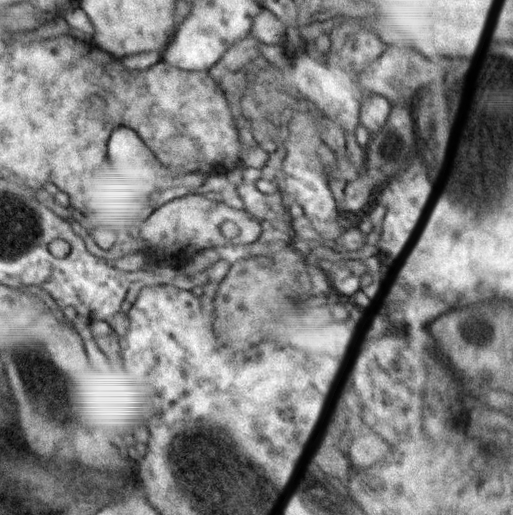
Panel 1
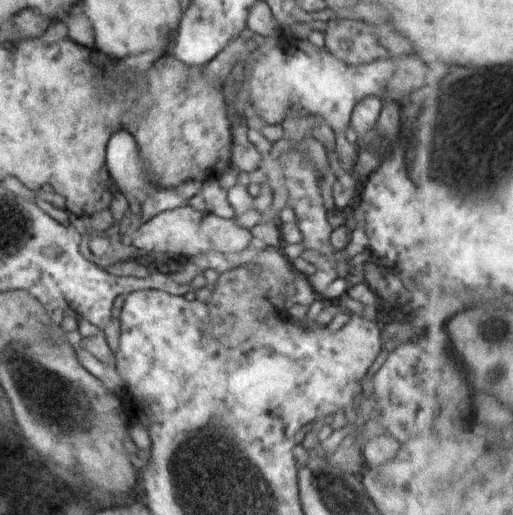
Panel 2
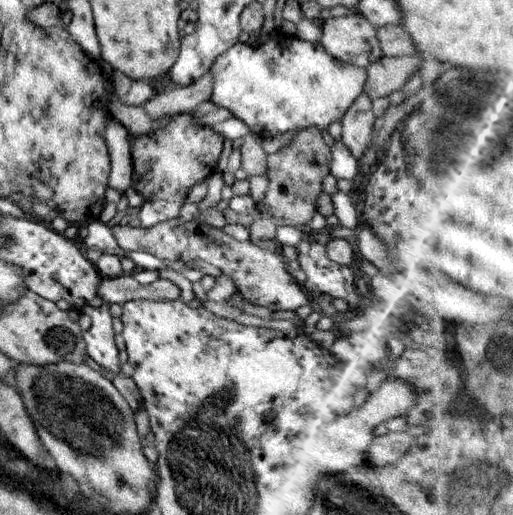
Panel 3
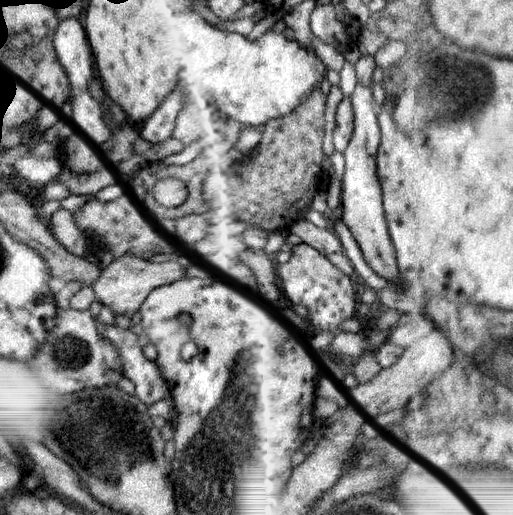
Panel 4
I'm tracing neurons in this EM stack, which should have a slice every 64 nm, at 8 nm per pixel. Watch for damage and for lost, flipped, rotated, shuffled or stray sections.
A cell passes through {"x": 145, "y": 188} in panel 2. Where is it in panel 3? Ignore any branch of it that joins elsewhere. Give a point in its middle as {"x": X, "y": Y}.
{"x": 121, "y": 174}

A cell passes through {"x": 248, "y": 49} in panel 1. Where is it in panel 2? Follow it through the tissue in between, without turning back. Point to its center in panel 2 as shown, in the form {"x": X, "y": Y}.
{"x": 218, "y": 72}

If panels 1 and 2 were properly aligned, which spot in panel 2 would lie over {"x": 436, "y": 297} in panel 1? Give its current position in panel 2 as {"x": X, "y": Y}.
{"x": 451, "y": 296}

